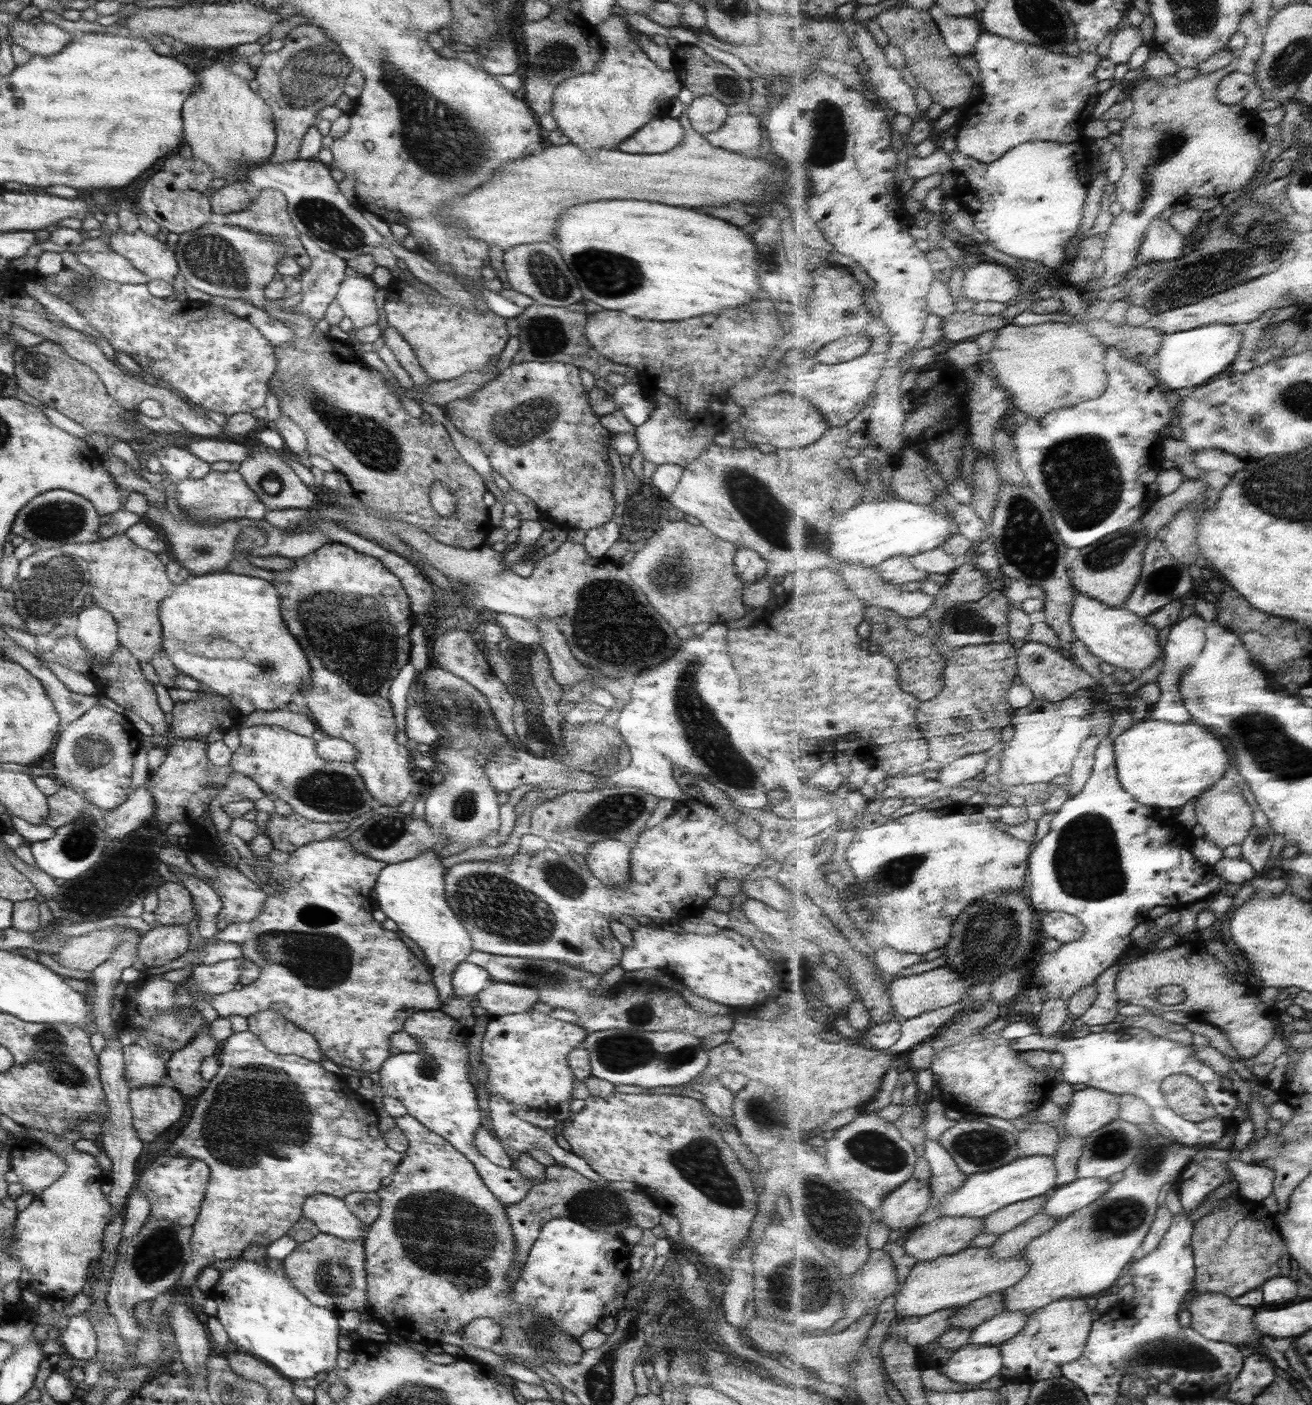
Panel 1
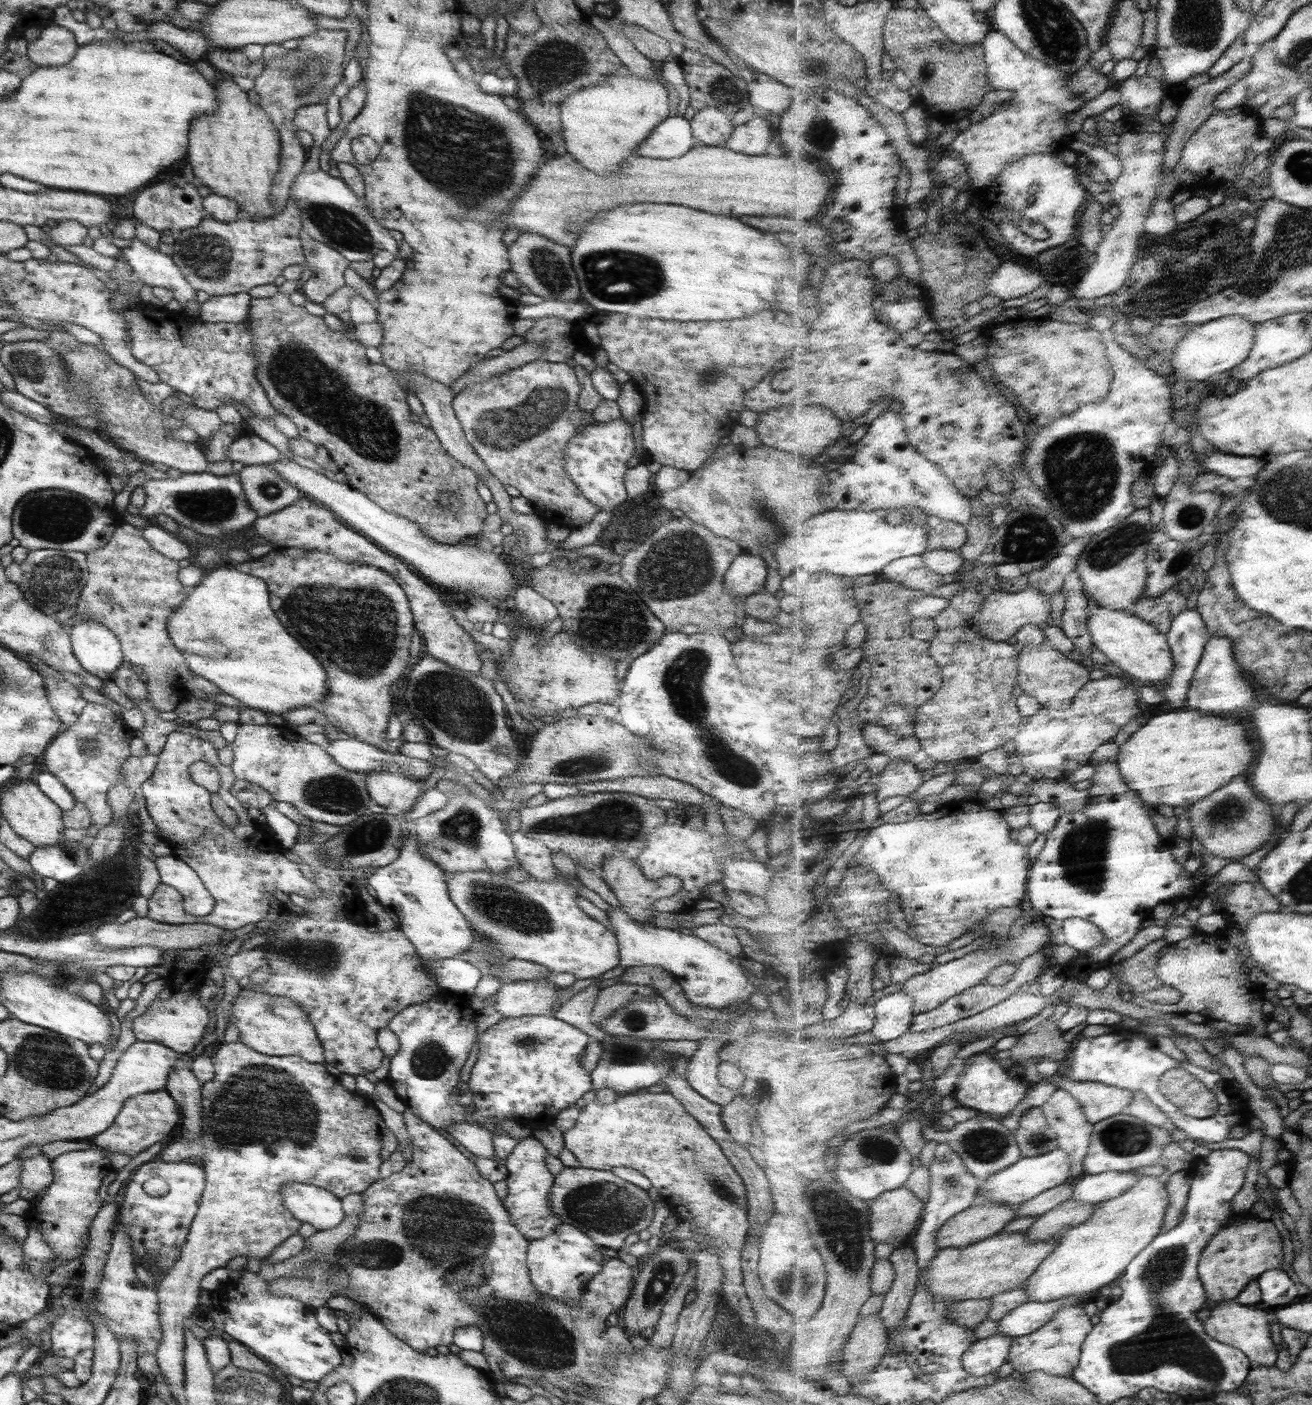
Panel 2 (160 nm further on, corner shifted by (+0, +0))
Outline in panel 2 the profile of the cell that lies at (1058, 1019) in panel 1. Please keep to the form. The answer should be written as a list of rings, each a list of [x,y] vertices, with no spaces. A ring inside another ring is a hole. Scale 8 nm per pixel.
[[[1046,1020],[1027,1034],[1021,1035],[1019,1044],[1008,1051],[1009,1055],[1013,1061],[1046,1057],[1062,1065],[1067,1061],[1072,1048],[1072,1043],[1063,1040],[1063,1033],[1058,1022]]]

